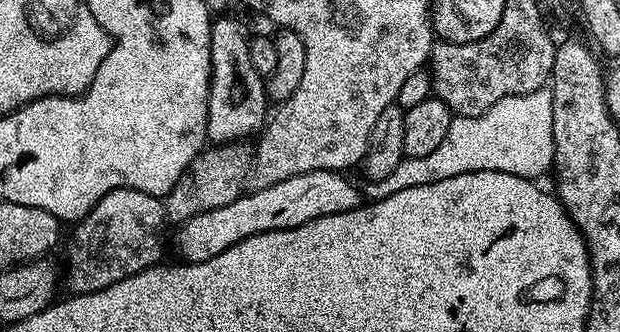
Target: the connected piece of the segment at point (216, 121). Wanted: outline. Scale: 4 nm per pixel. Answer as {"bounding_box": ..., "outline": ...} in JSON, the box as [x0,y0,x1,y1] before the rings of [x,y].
{"bounding_box":[206,16,268,143],"outline":[[[218,16],[210,23],[210,91],[206,137],[211,143],[241,142],[257,135],[268,121],[263,75],[252,68],[251,35],[238,16]]]}

